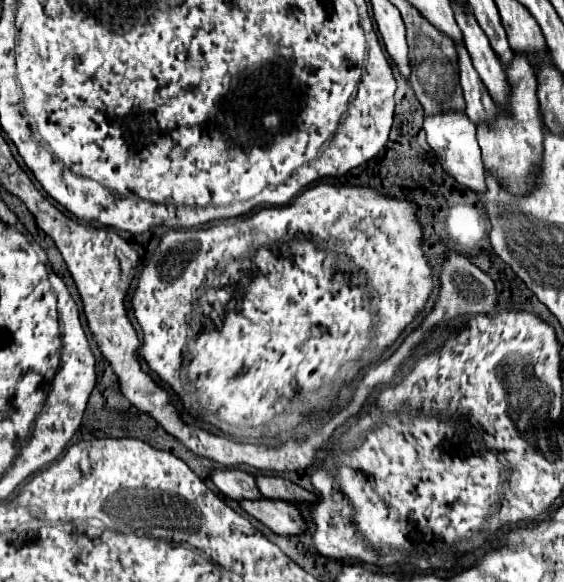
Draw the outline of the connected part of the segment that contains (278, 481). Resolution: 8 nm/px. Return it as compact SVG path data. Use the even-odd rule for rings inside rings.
M257 476L257 488L265 498L281 498L281 500L297 500L297 502L309 502L315 496L307 490L301 490L291 480L285 480L281 476Z

